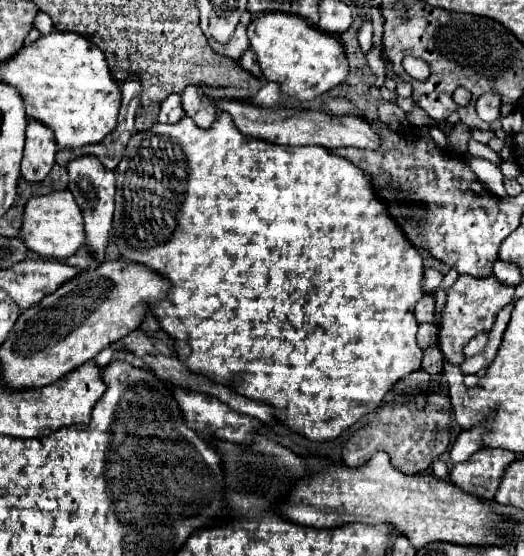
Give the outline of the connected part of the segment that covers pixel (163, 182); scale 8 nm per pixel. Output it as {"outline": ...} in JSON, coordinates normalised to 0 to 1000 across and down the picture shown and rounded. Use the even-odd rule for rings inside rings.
{"outline":[[[424,201],[397,234],[378,230],[363,212],[347,212],[340,223],[294,223],[248,248],[221,313],[214,435],[229,450],[229,468],[275,475],[328,511],[313,540],[282,550],[309,594],[336,615],[340,647],[363,669],[427,691],[458,712],[519,730],[527,755],[557,777],[611,795],[645,788],[695,745],[718,737],[748,694],[782,669],[802,665],[805,655],[805,629],[794,615],[798,579],[790,572],[790,550],[805,536],[805,460],[775,432],[737,374],[740,371],[714,349],[706,320],[660,284],[634,281],[615,263],[527,263],[473,248],[458,241],[443,212]]]}

